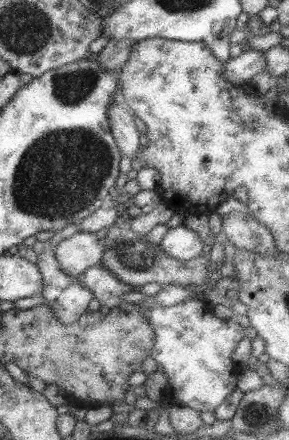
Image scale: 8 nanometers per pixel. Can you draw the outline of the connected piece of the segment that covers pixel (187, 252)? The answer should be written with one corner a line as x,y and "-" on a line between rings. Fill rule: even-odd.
183,224
168,228
159,242
159,248
178,261
190,261
201,253
202,242

